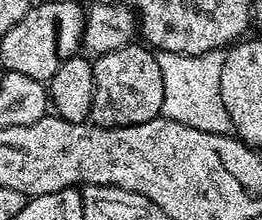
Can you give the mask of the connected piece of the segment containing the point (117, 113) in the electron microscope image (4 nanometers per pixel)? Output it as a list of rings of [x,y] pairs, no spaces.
[[[132,44],[115,52],[98,54],[92,59],[95,96],[89,113],[92,125],[119,128],[147,124],[158,117],[163,108],[163,75],[159,73],[159,60],[148,45]]]

